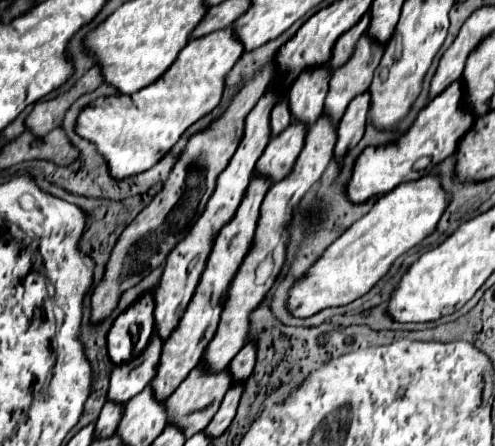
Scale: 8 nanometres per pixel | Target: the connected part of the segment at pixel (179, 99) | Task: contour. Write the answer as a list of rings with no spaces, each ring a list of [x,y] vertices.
[[[232,27],[190,39],[172,67],[152,85],[134,95],[98,97],[86,105],[78,117],[76,131],[80,137],[96,143],[98,151],[108,159],[114,179],[144,173],[178,143],[192,123],[208,115],[220,103],[224,79],[242,55],[244,47]]]

